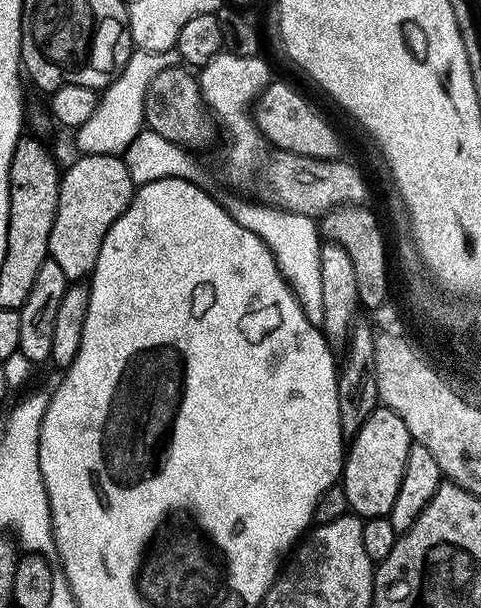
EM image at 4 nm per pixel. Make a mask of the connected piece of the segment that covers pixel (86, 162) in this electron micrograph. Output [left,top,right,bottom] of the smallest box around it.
[48,155,137,280]

